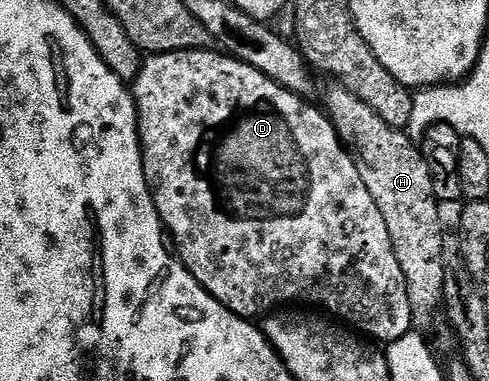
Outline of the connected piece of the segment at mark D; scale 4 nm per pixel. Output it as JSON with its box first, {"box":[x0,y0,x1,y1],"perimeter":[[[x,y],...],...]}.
{"box":[133,48,409,343],"perimeter":[[[215,48],[177,50],[144,57],[133,83],[133,97],[135,110],[139,113],[139,145],[143,147],[147,187],[151,190],[159,219],[163,221],[166,233],[175,237],[175,246],[179,249],[178,261],[221,305],[229,307],[240,318],[255,320],[255,317],[258,319],[268,313],[267,306],[283,308],[286,302],[304,302],[307,306],[328,310],[332,319],[344,318],[352,322],[360,335],[368,334],[363,336],[376,338],[371,339],[376,343],[392,341],[391,306],[409,307],[407,281],[401,264],[397,264],[397,252],[393,252],[393,240],[389,240],[385,216],[381,216],[381,208],[377,208],[373,196],[369,196],[369,188],[365,188],[365,180],[361,180],[359,165],[345,149],[335,125],[322,109],[314,110],[307,103],[310,101],[279,86],[272,78],[266,78],[247,62],[240,62],[238,58]]]}

